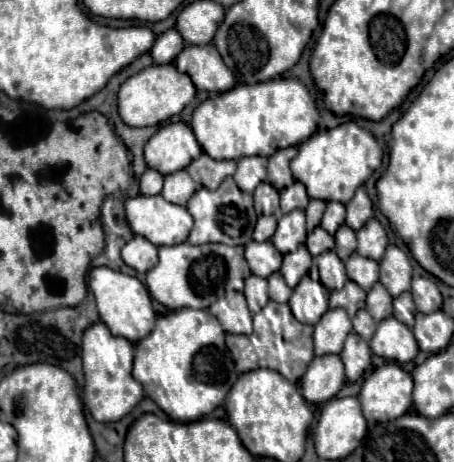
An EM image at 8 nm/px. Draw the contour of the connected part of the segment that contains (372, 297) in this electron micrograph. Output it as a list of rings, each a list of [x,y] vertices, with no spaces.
[[[377,282],[369,292],[367,292],[367,312],[377,320],[381,322],[383,318],[389,318],[391,312],[393,312],[393,306],[391,306],[393,298],[391,294],[385,290],[385,286],[381,286],[381,282]]]

